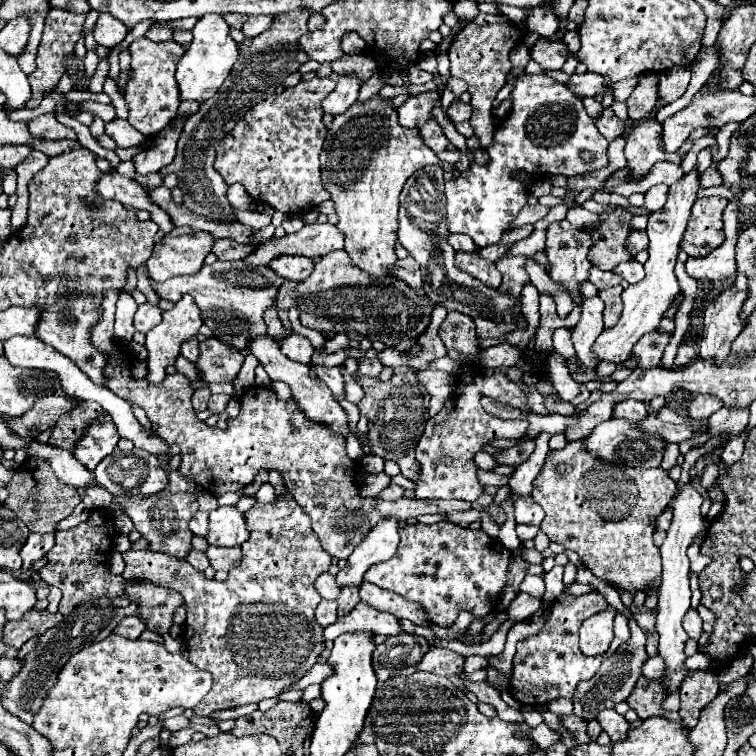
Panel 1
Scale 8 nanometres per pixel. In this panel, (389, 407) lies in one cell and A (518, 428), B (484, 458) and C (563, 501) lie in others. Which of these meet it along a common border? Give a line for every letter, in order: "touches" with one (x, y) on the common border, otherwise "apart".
A: touches (415, 450)
B: apart
C: apart

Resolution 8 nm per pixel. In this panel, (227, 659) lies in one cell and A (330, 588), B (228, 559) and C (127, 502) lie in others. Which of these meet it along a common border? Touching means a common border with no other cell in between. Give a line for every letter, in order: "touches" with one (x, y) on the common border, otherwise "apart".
A: touches (315, 586)
B: touches (240, 559)
C: touches (167, 553)

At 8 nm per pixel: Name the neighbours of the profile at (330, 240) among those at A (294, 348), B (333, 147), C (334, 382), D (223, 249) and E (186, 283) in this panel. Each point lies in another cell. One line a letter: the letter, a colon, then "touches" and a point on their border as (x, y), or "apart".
A: apart
B: touches (341, 233)
C: apart
D: touches (250, 253)
E: touches (253, 264)

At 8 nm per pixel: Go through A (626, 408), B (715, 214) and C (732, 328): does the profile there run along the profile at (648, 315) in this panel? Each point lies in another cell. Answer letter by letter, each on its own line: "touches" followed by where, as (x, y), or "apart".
A: apart
B: touches (687, 224)
C: apart

